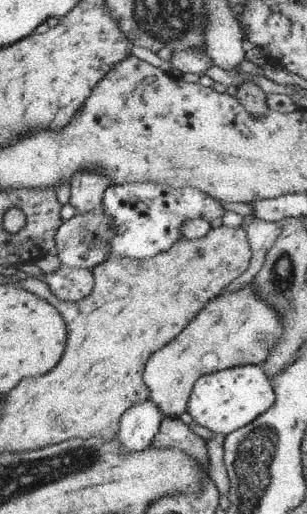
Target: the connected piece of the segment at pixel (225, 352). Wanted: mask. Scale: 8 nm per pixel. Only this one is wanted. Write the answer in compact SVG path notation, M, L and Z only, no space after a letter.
M253 283L239 291L222 291L202 307L193 319L165 347L153 353L145 365L143 381L149 397L166 417L179 418L186 411L195 381L224 369L262 366L283 335L279 313L269 307L253 289Z

